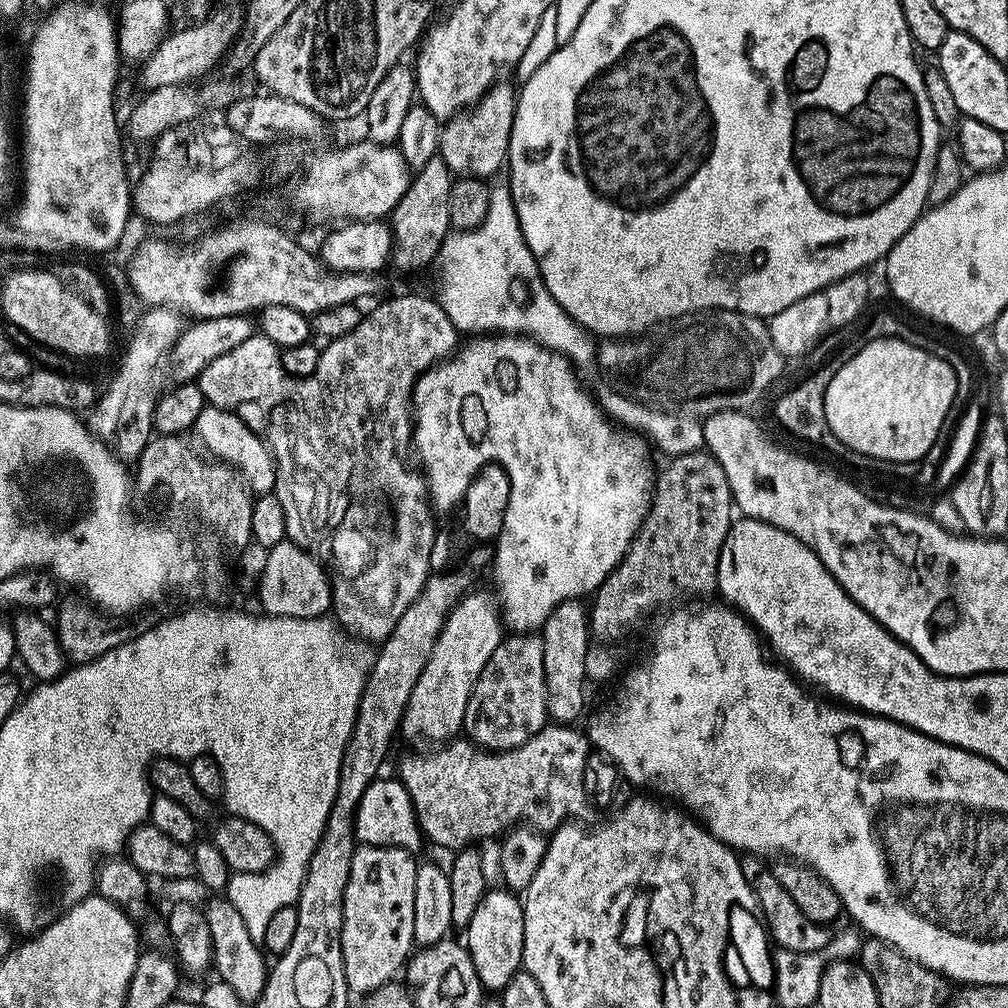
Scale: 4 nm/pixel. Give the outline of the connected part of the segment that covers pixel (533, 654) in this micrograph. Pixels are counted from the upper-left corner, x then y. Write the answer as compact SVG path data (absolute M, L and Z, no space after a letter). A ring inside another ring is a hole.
M505 639L498 650L494 650L472 687L464 715L463 735L493 754L509 752L541 732L548 719L542 646L539 642L524 645Z

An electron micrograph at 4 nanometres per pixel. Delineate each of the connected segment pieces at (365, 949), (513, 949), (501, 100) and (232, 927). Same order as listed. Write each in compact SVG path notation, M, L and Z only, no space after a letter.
M357 847L344 891L342 954L349 993L371 994L405 967L414 948L414 878L417 857L404 848Z
M489 890L484 893L482 902L478 902L478 910L474 910L474 914L470 918L466 929L466 947L469 954L472 955L474 962L474 970L478 974L480 983L485 989L502 990L510 982L510 978L514 978L516 972L521 971L524 959L522 958L522 946L524 945L524 905L521 897L515 892L507 890Z
M497 82L475 104L455 113L441 127L438 154L455 175L486 180L486 177L503 169L507 163L516 97L514 88L512 92L510 85Z
M212 898L208 905L203 905L202 911L206 918L206 927L210 929L210 946L212 947L212 965L219 979L238 998L242 998L245 1006L255 1005L260 999L264 987L268 982L270 971L269 961L261 945L254 938L250 938L250 930L246 930L246 922L242 922L242 914L234 910L234 906L227 898Z

